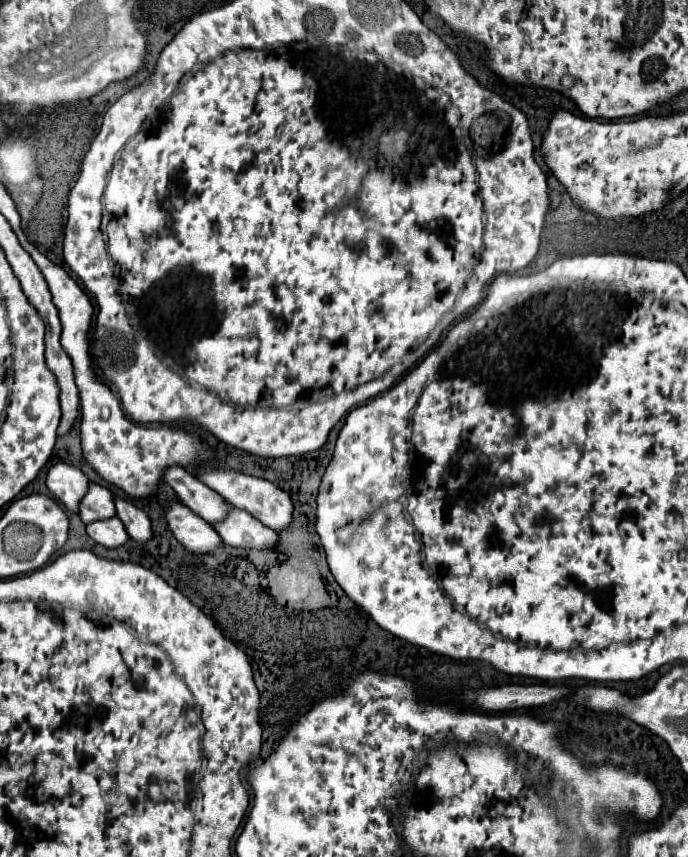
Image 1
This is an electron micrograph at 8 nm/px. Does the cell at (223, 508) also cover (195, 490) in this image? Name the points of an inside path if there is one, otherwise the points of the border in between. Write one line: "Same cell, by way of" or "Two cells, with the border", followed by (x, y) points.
Same cell, by way of (206, 504)

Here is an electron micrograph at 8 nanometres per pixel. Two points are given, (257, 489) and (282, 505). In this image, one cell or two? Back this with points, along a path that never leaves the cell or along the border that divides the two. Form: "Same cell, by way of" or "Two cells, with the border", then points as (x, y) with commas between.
Same cell, by way of (284, 502)

